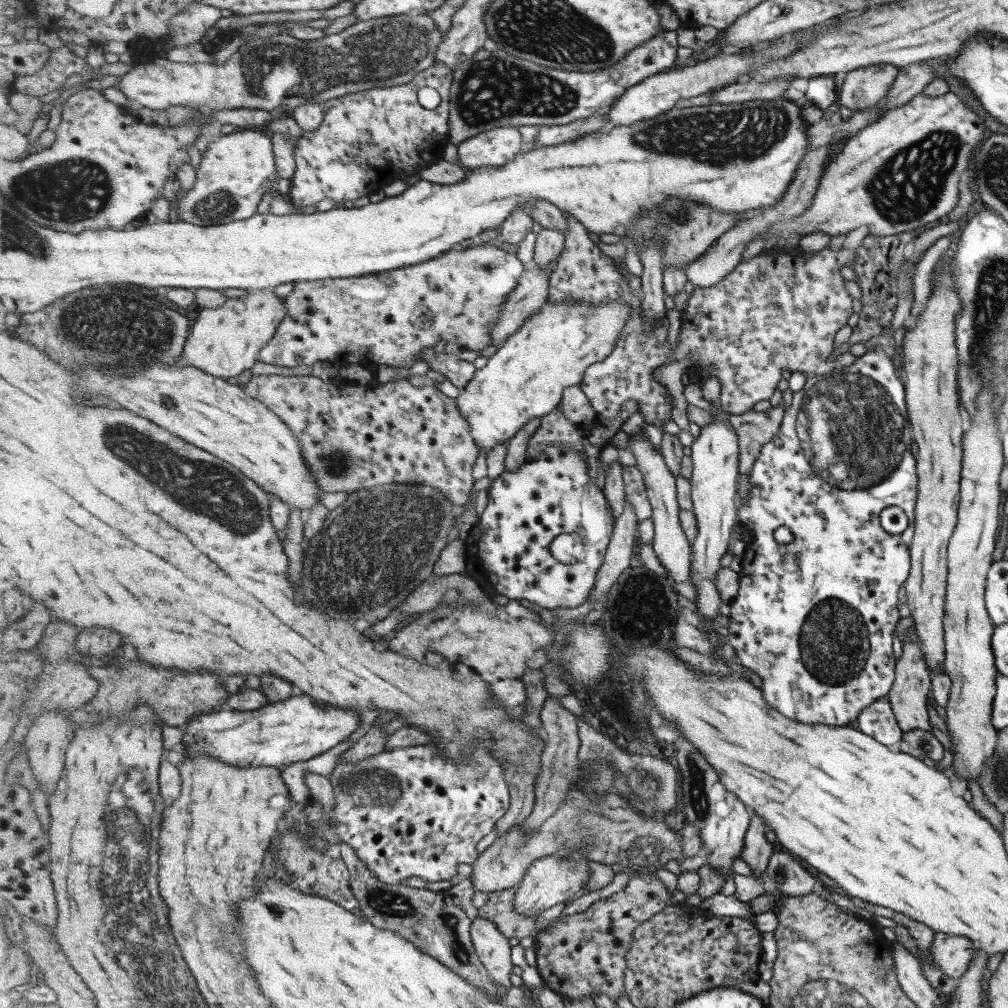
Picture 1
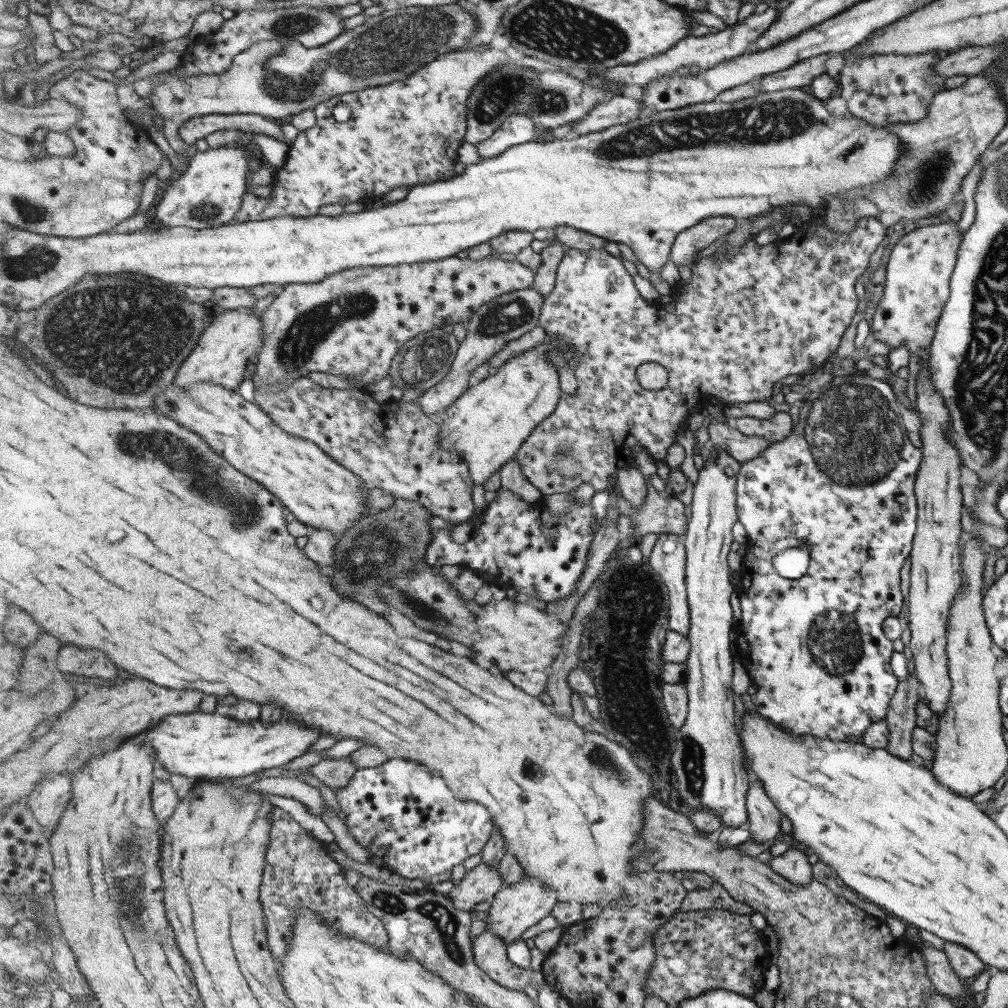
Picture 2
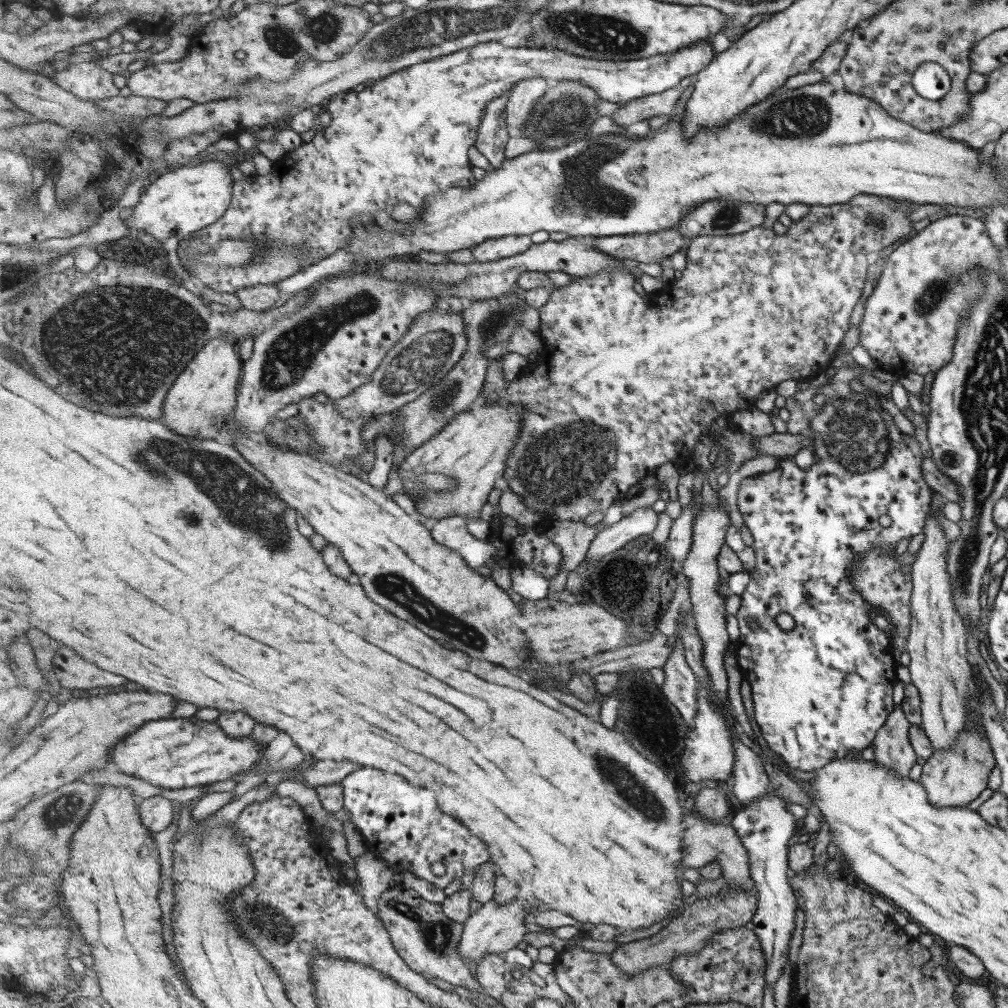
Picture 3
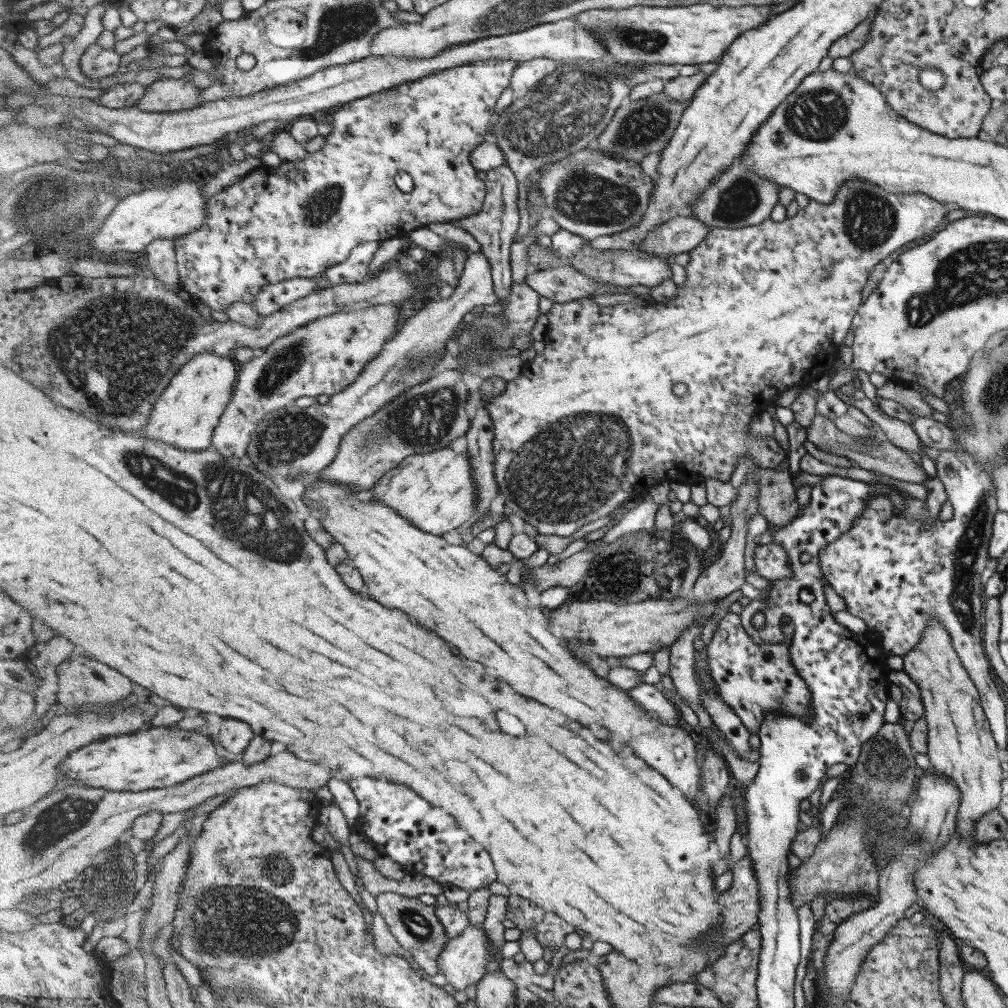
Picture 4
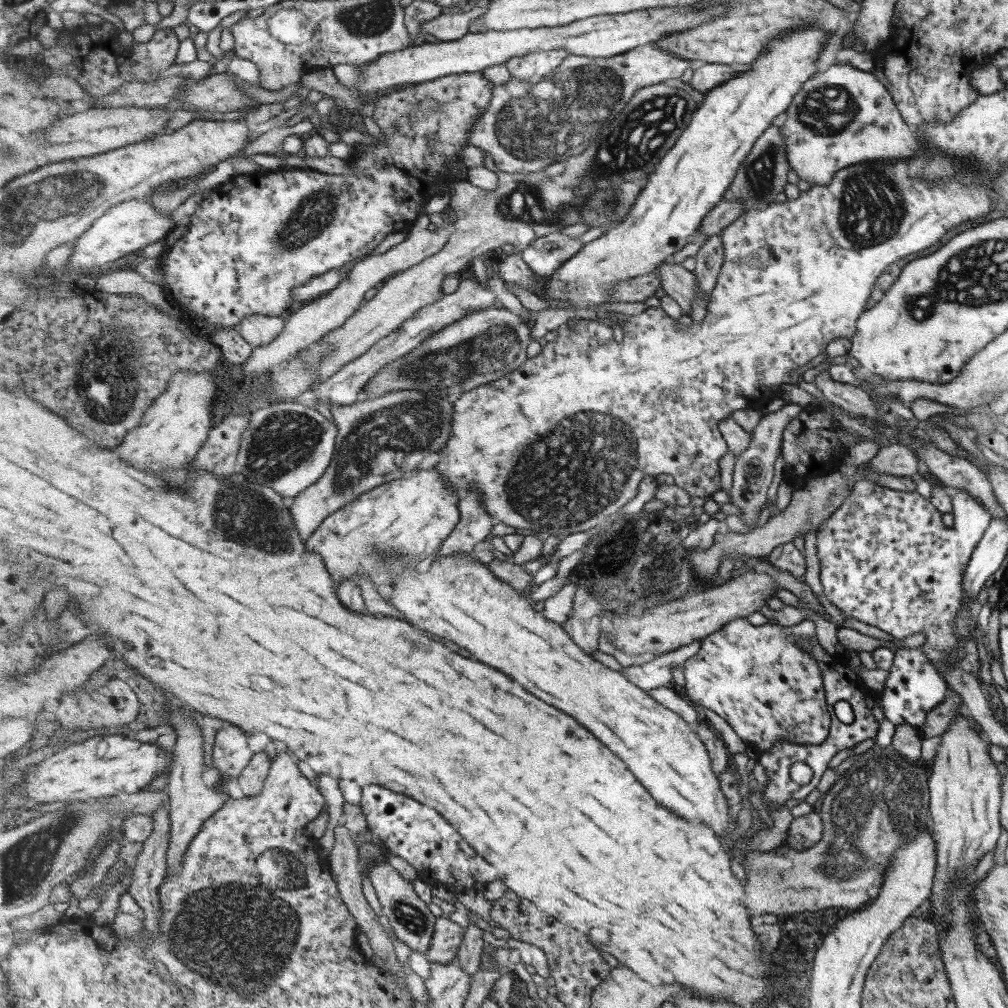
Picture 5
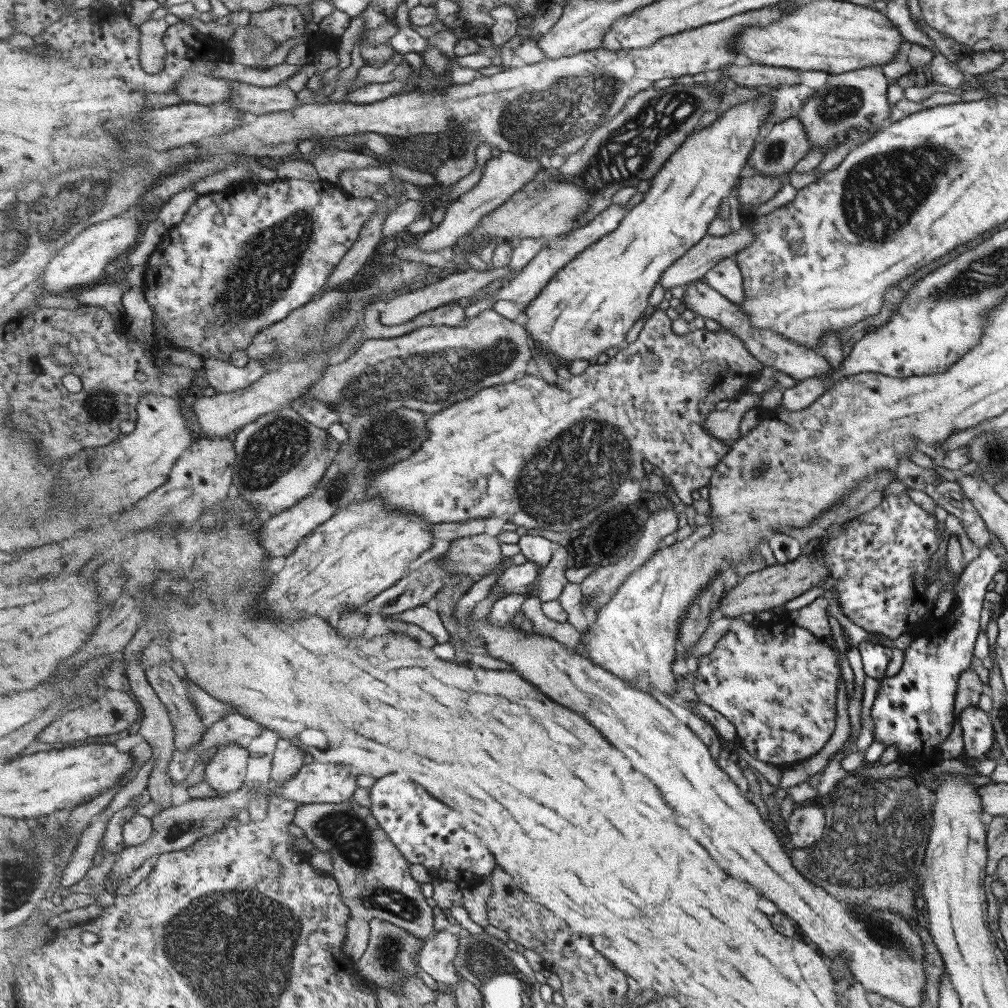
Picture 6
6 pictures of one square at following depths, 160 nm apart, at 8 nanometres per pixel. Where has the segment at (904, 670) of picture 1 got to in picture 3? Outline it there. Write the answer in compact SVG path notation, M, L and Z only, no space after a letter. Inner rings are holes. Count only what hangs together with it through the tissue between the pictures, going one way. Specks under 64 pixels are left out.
M894 706L881 728L873 737L873 762L881 768L891 770L895 775L907 777L911 767L916 764L916 755L908 741L910 722L905 718L902 708Z

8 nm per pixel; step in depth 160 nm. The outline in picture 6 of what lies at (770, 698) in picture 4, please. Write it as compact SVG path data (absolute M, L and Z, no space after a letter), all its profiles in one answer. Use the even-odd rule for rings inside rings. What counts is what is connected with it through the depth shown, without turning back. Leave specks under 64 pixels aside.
M742 617L734 620L735 622L731 624L731 630L719 640L716 650L700 658L694 682L694 691L698 699L702 703L712 706L717 712L724 714L736 726L738 739L753 759L783 768L784 766L794 766L809 757L813 757L818 750L825 746L825 743L833 734L835 726L837 692L839 692L837 686L839 686L838 680L841 679L841 672L833 651L819 637L814 637L805 628L794 626L785 619L773 619L755 627L752 626L750 618Z

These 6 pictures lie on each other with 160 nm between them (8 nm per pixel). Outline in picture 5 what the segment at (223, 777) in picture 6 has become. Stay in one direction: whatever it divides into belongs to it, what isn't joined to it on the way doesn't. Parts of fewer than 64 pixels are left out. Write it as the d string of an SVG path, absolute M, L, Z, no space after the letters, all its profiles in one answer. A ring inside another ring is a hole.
M237 725L219 729L213 747L213 764L221 777L238 779L253 759L249 736Z

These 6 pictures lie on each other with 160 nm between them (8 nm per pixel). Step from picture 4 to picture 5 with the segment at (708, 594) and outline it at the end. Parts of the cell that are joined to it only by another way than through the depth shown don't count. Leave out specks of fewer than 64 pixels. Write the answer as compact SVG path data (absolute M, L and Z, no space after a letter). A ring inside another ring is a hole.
M787 403L773 413L762 414L762 418L752 430L753 438L749 448L737 458L734 466L734 483L729 495L731 496L731 502L742 510L740 519L744 524L748 524L751 530L766 502L765 494L767 494L767 488L773 480L773 462L780 452L782 430L793 418L798 416L801 408L796 403Z

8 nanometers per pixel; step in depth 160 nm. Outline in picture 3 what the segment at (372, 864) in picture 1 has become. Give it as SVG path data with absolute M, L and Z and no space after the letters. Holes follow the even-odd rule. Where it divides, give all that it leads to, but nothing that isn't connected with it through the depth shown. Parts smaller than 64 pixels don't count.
M360 768L359 770L350 774L345 780L341 782L344 786L344 810L346 810L350 814L350 820L354 823L354 826L359 831L359 834L363 837L363 842L365 844L365 850L371 851L375 853L377 857L381 857L385 859L393 869L397 869L399 874L401 872L409 871L416 875L417 877L422 877L429 883L433 884L438 888L447 888L455 878L461 878L463 874L465 874L465 870L470 869L474 872L474 874L478 873L481 865L484 865L487 861L491 860L491 850L488 842L485 842L479 835L474 835L472 830L459 818L455 818L455 816L449 816L449 814L445 814L441 808L439 808L439 804L437 804L437 800L435 800L435 796L427 796L427 792L423 790L423 788L419 788L419 786L413 786L411 782L408 781L403 775L390 773L389 771L377 770L374 768ZM435 862L441 862L446 867L446 873L442 876L436 876L433 874L433 864Z

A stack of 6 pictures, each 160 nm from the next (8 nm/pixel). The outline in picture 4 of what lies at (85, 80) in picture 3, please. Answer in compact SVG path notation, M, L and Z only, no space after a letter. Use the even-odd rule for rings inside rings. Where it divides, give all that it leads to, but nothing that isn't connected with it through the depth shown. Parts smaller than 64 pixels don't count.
M96 43L90 45L80 59L80 68L90 80L113 76L121 66L121 55L113 49L105 49Z

